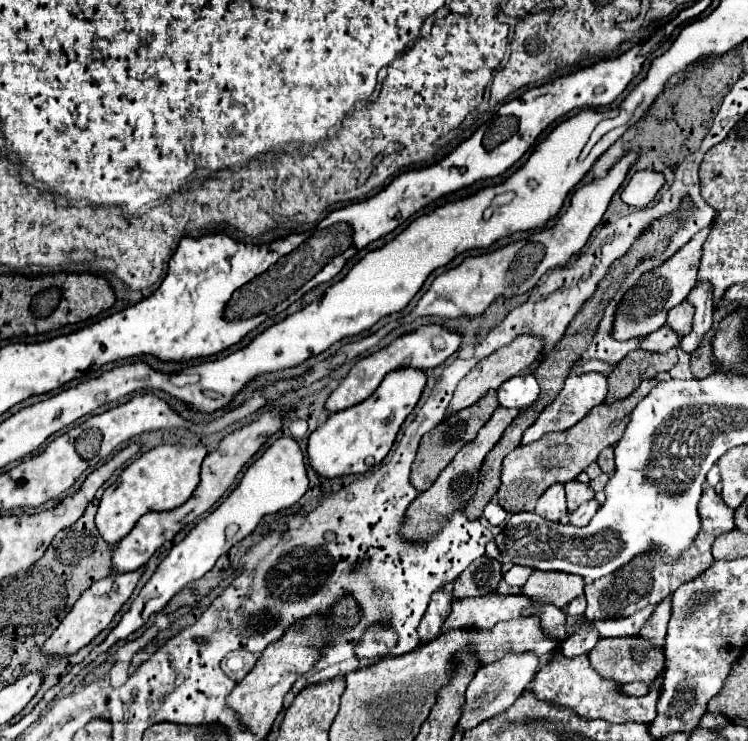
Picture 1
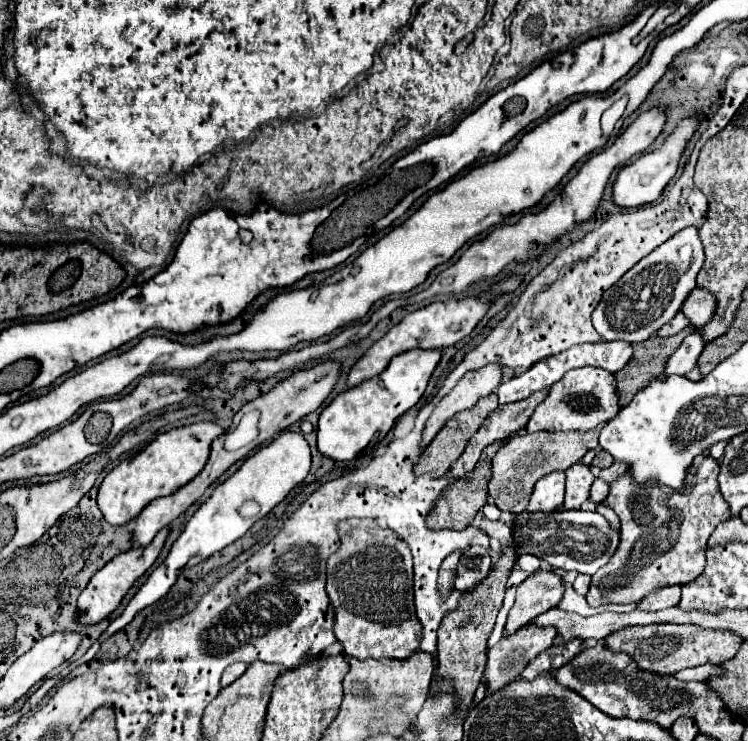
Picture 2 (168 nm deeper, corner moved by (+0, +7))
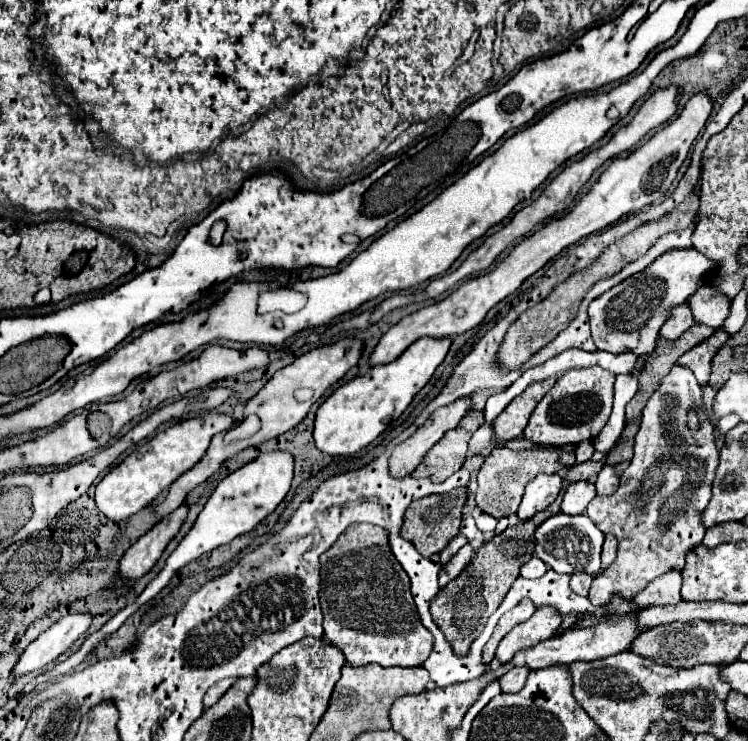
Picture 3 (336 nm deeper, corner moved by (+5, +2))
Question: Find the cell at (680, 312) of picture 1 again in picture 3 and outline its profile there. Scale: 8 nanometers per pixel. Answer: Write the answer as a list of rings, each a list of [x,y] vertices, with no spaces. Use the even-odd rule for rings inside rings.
[[[700,286],[690,298],[694,320],[712,328],[722,328],[724,320],[730,314],[730,304],[732,300],[718,292],[718,288],[714,286]]]

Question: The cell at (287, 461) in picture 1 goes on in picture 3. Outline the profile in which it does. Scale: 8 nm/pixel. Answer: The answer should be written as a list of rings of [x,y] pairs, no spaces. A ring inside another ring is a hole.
[[[266,452],[266,454],[260,454],[256,460],[248,462],[246,466],[242,466],[240,470],[232,472],[230,476],[226,476],[218,488],[214,490],[214,494],[208,498],[206,506],[202,508],[196,524],[192,526],[192,530],[182,538],[182,542],[178,544],[178,548],[168,556],[164,568],[158,572],[158,576],[146,586],[146,590],[132,602],[132,604],[126,604],[120,612],[116,612],[100,630],[92,632],[90,636],[86,636],[86,640],[82,642],[82,646],[70,656],[70,670],[76,668],[86,654],[92,652],[92,648],[104,640],[106,636],[110,636],[112,632],[116,632],[128,616],[132,616],[144,602],[148,602],[150,598],[154,598],[168,582],[170,578],[182,568],[186,566],[188,562],[196,560],[198,556],[222,546],[222,544],[228,544],[232,542],[236,536],[240,534],[246,534],[246,532],[252,532],[268,514],[274,512],[274,508],[284,500],[284,496],[288,494],[290,490],[290,482],[292,482],[292,476],[294,476],[294,462],[292,462],[292,456],[288,452]]]

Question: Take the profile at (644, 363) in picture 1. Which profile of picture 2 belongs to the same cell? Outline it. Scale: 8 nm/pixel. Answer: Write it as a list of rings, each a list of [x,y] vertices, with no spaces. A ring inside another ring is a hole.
[[[689,325],[679,335],[673,335],[667,339],[651,337],[643,343],[633,345],[631,363],[627,363],[621,371],[615,373],[617,395],[619,395],[621,407],[627,405],[633,399],[633,395],[649,383],[649,379],[663,373],[667,359],[679,349],[683,339],[693,331],[695,331],[695,327]]]

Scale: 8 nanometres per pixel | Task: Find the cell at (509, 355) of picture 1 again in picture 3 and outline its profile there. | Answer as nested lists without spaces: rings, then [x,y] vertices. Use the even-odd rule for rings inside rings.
[[[460,398],[450,406],[438,408],[422,428],[418,428],[408,440],[400,442],[392,450],[388,458],[390,476],[402,478],[412,474],[416,466],[422,462],[424,454],[444,436],[444,432],[454,430],[458,426],[468,408],[470,408],[470,398]]]

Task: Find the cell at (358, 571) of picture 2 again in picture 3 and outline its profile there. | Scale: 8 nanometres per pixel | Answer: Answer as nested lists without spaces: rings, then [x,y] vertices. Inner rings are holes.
[[[352,524],[346,528],[336,544],[320,556],[322,562],[322,584],[320,584],[320,604],[324,614],[324,634],[338,646],[350,666],[366,666],[376,662],[380,666],[402,666],[414,668],[422,666],[434,648],[434,636],[418,620],[418,610],[414,608],[414,598],[410,592],[410,578],[396,562],[388,548],[388,534],[374,524]]]

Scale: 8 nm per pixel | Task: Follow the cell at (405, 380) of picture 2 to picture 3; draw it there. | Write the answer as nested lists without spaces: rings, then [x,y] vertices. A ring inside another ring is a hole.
[[[452,338],[446,340],[416,340],[406,352],[382,366],[372,366],[364,374],[336,388],[318,408],[314,422],[314,440],[322,452],[328,454],[354,454],[380,436],[392,420],[396,420],[412,398],[428,384],[434,370],[448,354]]]

